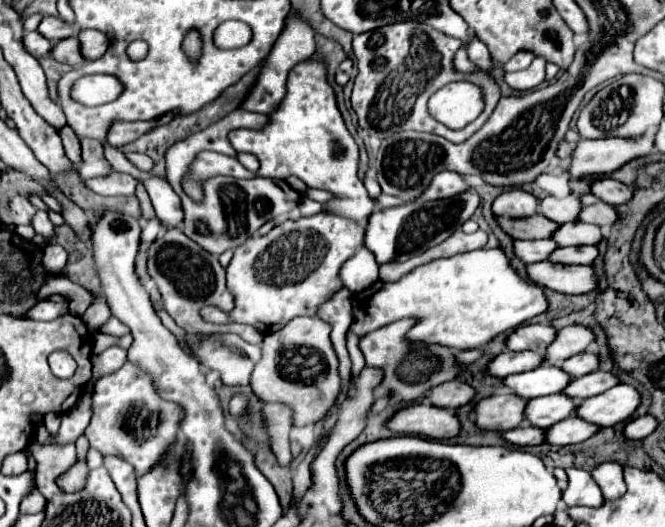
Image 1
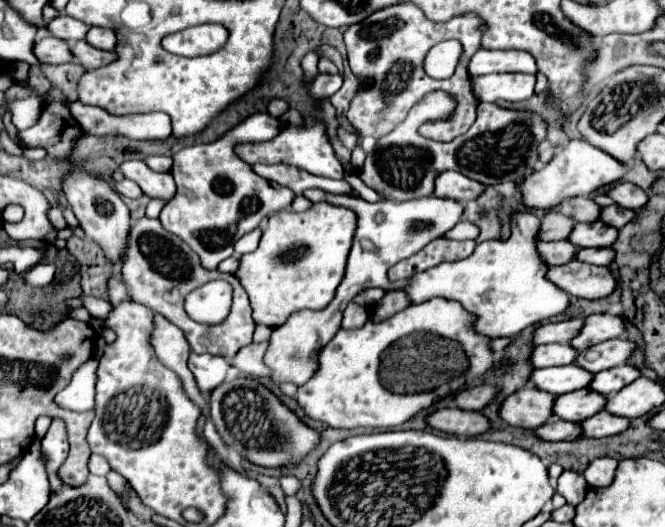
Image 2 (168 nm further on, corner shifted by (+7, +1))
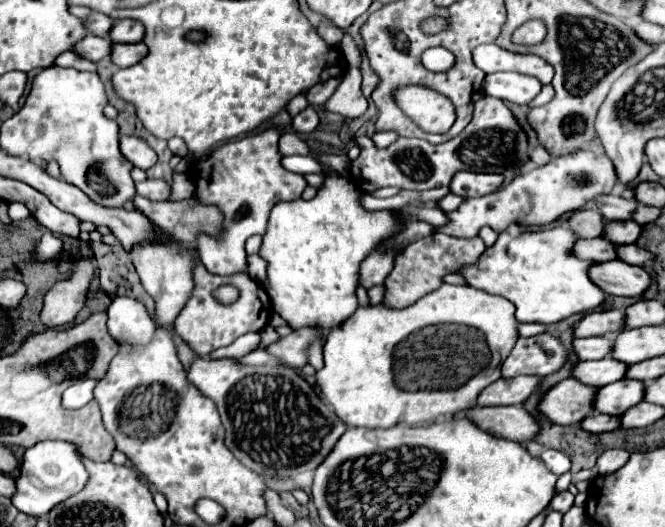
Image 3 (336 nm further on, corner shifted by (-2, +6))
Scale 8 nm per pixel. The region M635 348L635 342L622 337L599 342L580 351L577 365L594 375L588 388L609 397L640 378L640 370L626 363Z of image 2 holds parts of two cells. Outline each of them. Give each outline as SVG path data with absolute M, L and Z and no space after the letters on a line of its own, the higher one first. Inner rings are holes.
M626 337L614 338L580 351L576 363L594 375L602 370L624 366L635 348L637 344Z
M624 364L616 368L609 368L609 370L602 370L594 374L593 381L591 382L591 390L610 396L611 394L619 392L623 387L631 384L634 380L641 377L640 370L635 366Z

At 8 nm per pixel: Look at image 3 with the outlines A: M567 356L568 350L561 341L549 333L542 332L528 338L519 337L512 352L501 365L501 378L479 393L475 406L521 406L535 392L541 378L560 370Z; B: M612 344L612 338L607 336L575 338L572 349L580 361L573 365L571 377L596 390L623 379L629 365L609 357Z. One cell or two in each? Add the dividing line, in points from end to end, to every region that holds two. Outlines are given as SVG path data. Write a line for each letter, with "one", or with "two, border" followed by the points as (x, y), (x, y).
A: two, border (501, 378), (522, 374), (538, 376), (540, 378)
B: two, border (608, 356), (594, 359), (580, 361)

